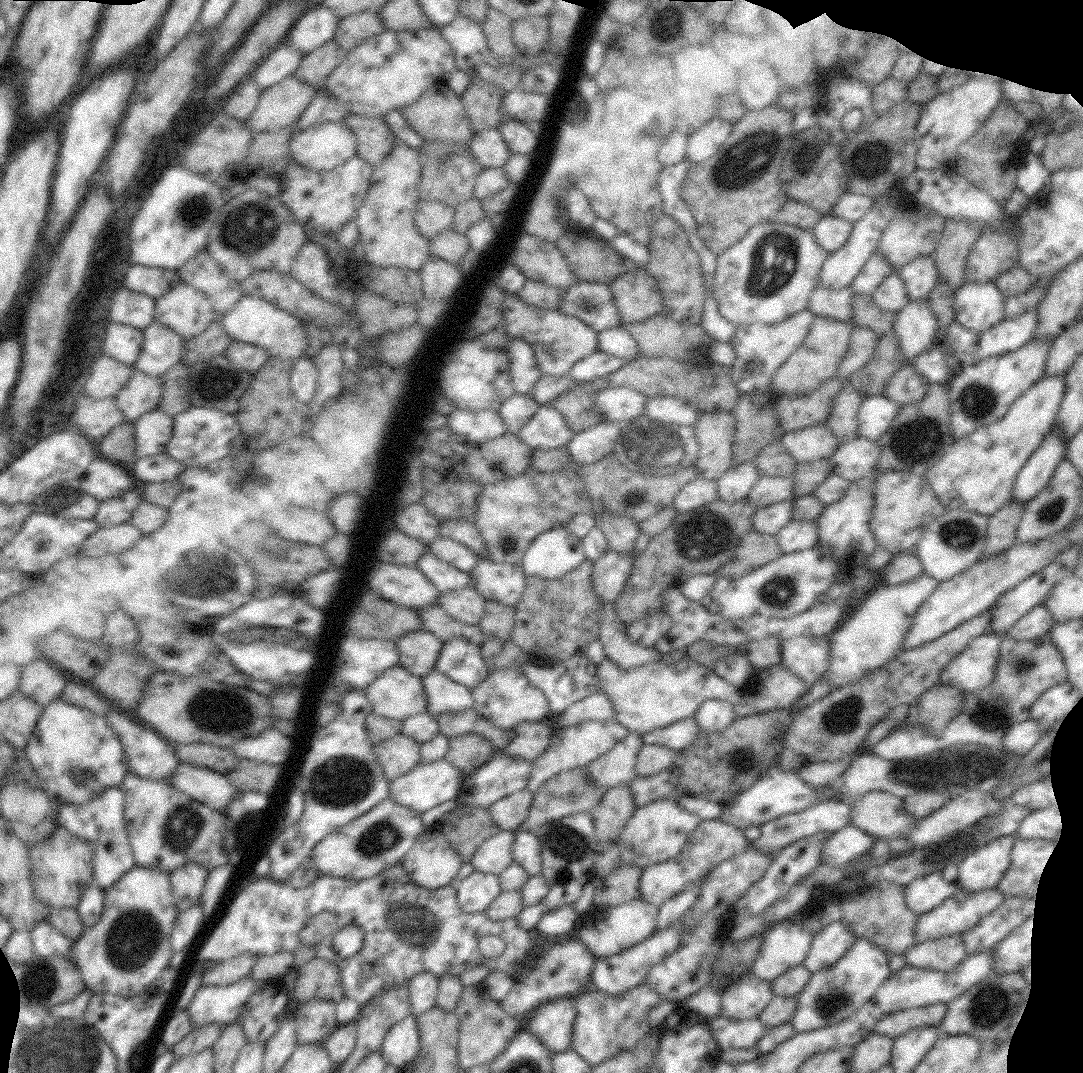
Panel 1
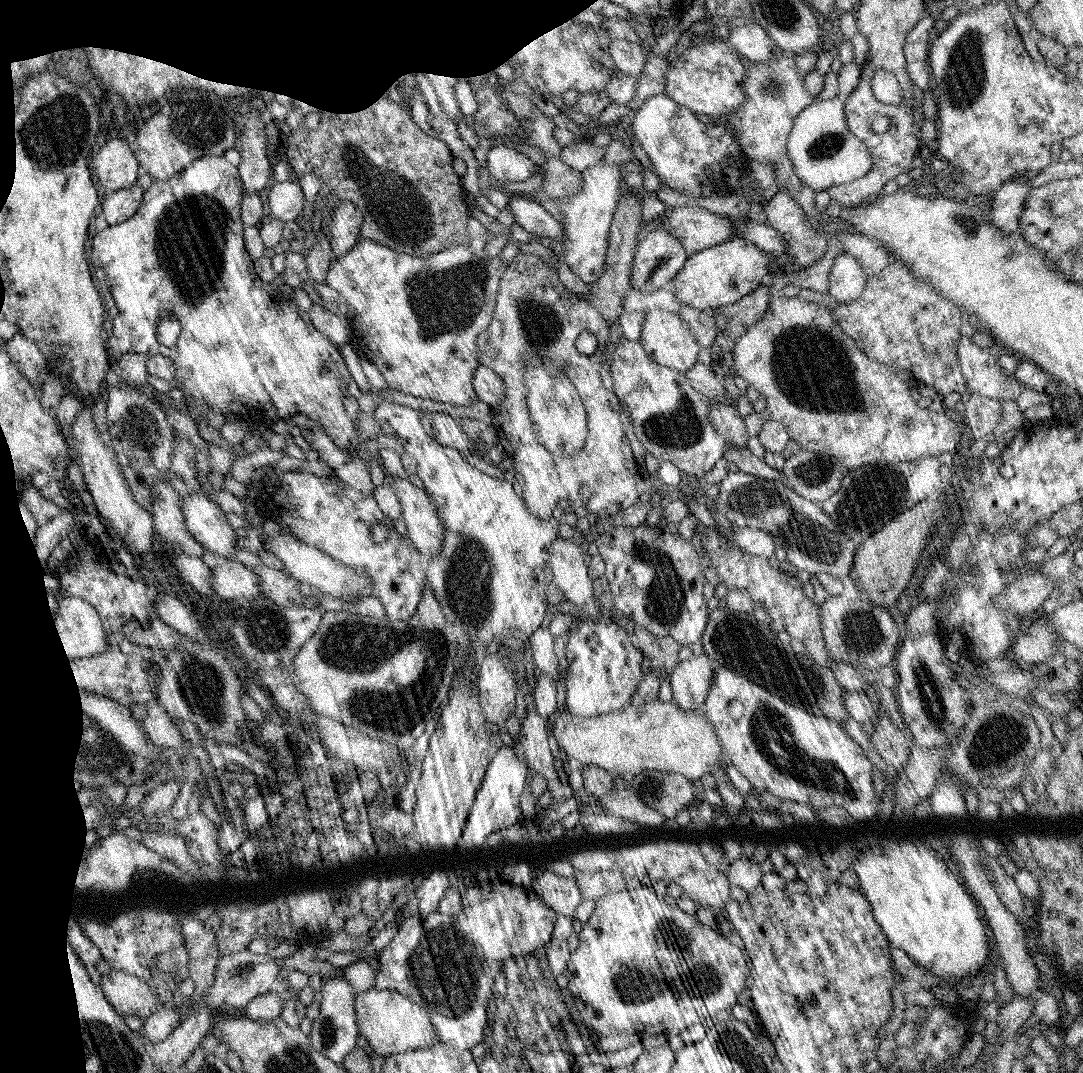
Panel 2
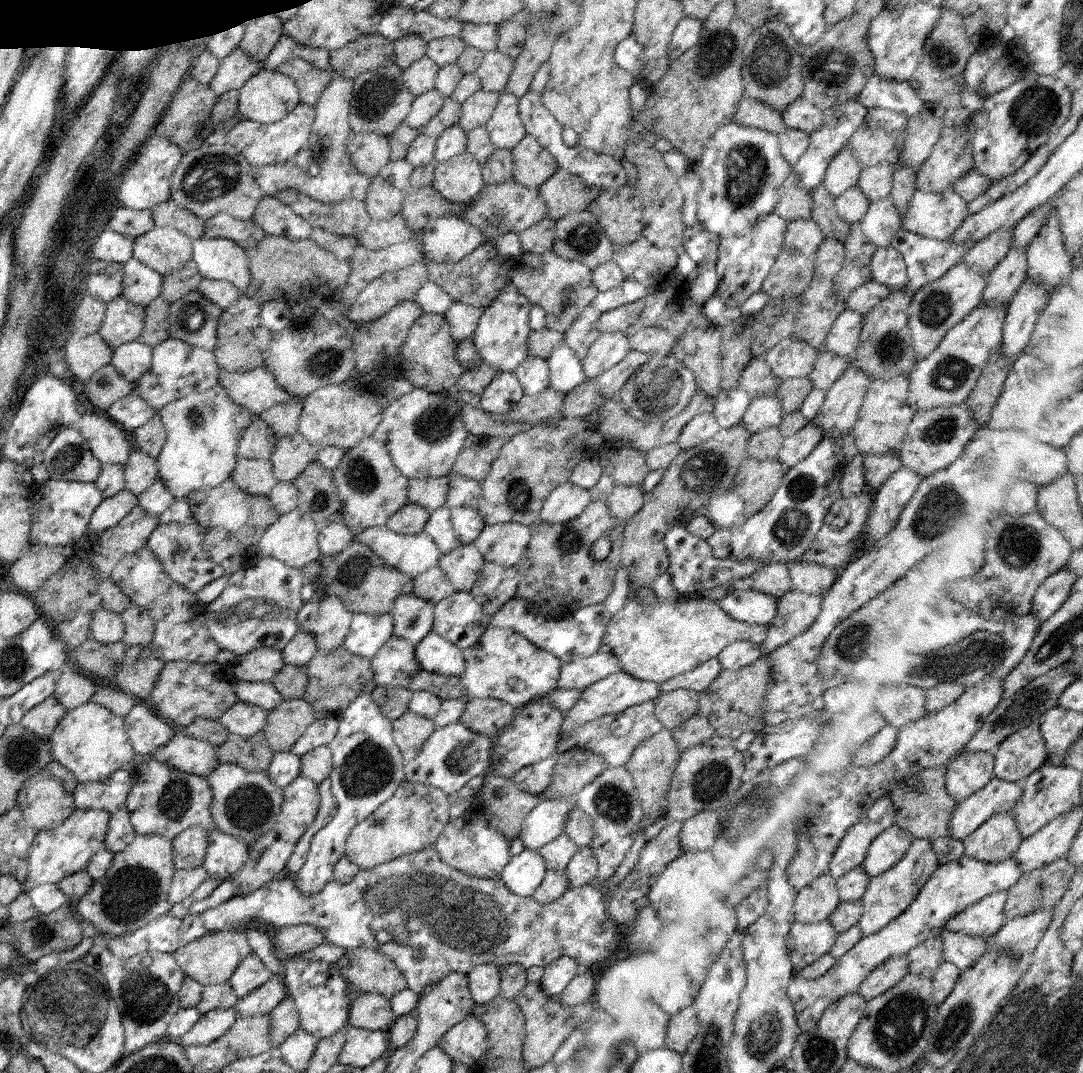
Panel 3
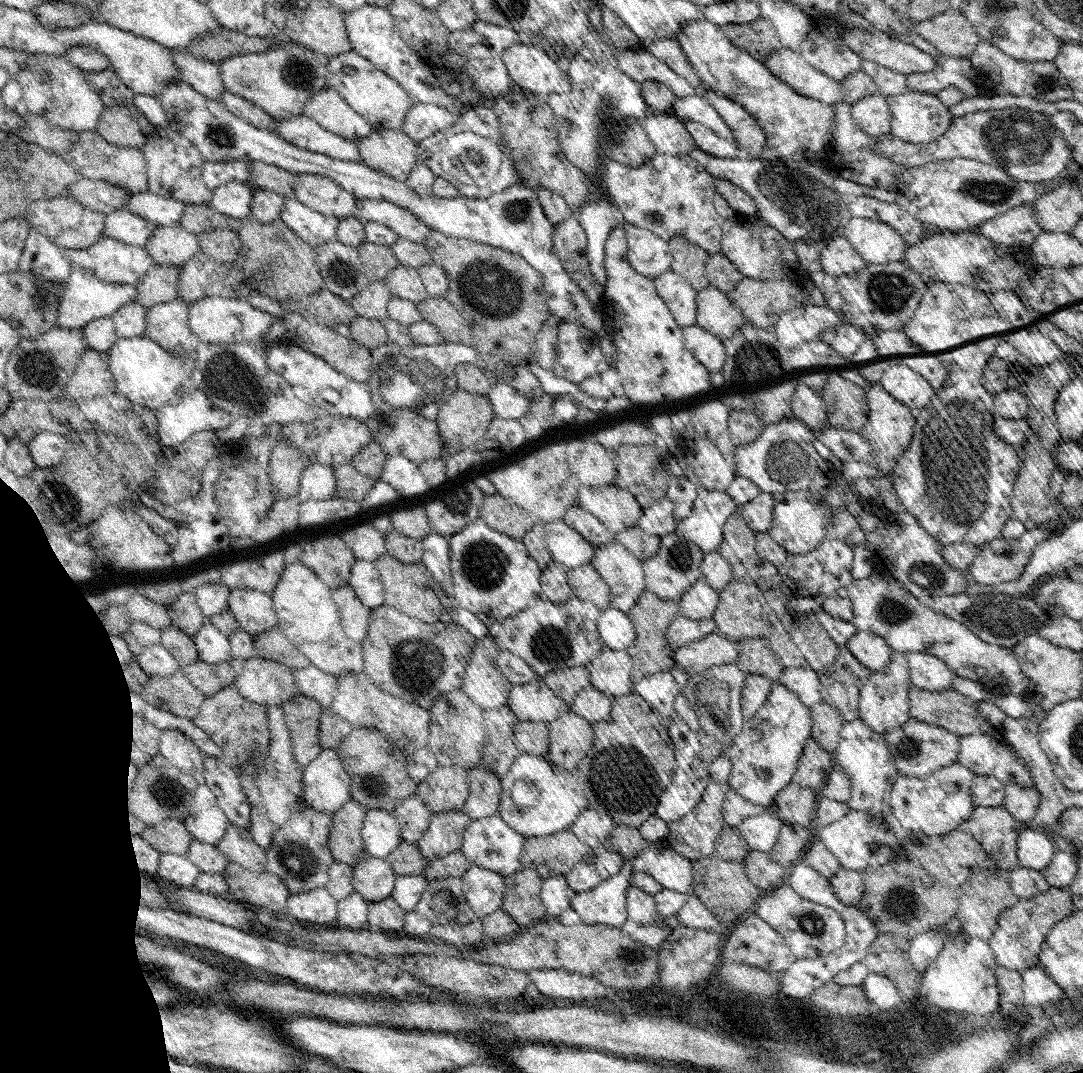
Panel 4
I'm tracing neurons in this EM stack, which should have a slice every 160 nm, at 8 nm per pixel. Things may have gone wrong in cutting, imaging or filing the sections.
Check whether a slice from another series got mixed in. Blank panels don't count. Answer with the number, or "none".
2

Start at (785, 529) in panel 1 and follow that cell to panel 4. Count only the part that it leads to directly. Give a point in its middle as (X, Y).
(408, 225)

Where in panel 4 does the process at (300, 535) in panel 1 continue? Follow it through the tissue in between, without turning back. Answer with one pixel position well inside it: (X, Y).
(571, 735)

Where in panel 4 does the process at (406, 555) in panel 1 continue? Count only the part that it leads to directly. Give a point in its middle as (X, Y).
(586, 582)

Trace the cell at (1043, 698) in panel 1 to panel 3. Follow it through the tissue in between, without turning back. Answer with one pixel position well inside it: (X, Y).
(1053, 592)

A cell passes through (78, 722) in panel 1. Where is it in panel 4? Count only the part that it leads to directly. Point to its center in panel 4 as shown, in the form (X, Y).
(861, 840)

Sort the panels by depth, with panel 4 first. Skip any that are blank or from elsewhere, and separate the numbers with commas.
4, 3, 1

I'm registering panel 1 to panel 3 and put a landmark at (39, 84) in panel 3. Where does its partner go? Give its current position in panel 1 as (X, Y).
(50, 116)

